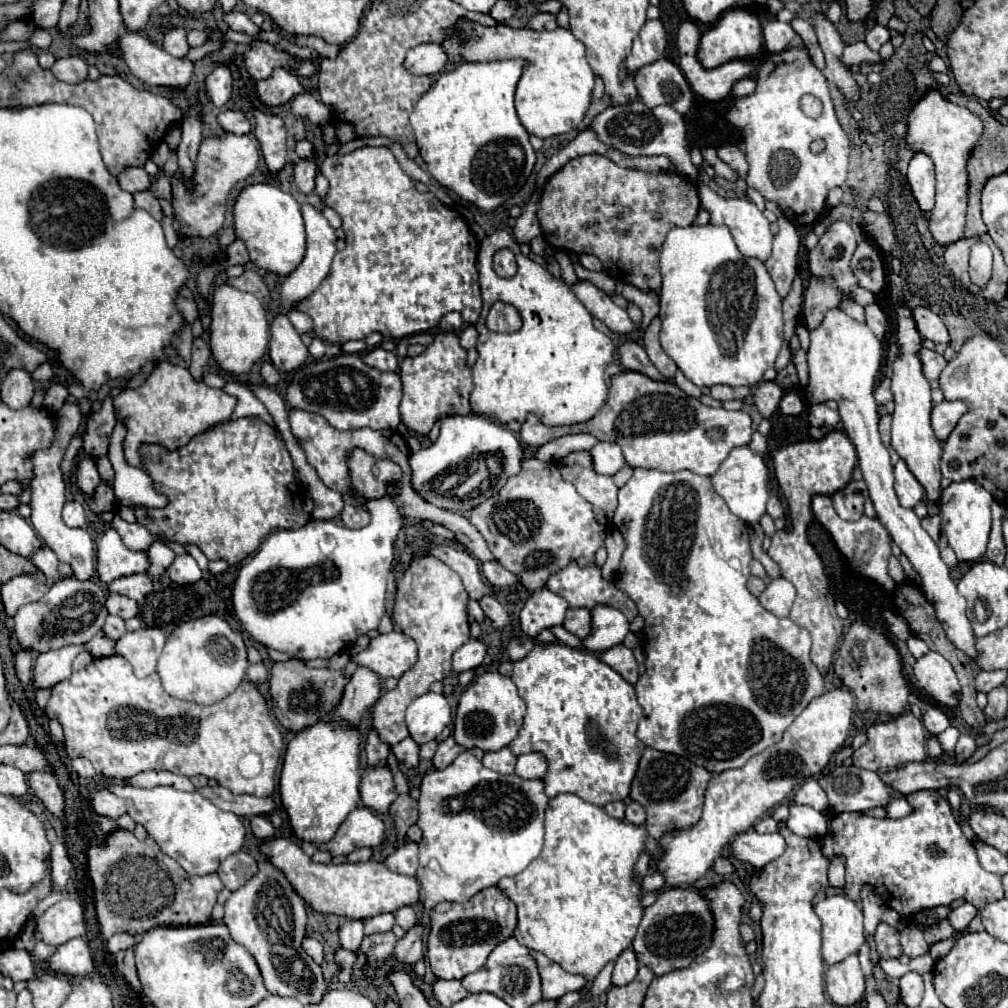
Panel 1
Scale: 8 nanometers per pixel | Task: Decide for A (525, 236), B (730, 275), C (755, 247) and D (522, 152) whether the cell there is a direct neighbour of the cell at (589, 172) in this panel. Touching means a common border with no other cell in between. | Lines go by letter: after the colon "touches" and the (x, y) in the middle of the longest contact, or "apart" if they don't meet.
A: touches (537, 216)
B: touches (661, 252)
C: touches (699, 196)
D: apart

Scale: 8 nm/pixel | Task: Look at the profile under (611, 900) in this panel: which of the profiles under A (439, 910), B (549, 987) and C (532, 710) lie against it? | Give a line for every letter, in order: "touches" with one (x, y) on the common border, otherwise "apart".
A: touches (514, 904)
B: touches (561, 966)
C: touches (577, 797)

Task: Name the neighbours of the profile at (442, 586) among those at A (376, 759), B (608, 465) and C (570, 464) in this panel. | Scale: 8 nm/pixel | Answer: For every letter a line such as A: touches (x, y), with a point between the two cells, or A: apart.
A: touches (380, 739)
B: apart
C: apart

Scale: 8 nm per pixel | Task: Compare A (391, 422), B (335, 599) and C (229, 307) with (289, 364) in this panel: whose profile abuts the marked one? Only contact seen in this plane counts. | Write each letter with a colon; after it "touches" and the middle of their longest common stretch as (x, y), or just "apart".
A: touches (300, 367)
B: apart
C: touches (269, 336)

